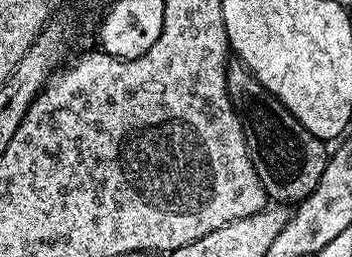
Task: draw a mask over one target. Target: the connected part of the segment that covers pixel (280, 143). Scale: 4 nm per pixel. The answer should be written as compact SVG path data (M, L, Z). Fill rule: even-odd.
M239 60L229 61L228 64L228 95L232 97L232 106L240 117L246 136L248 155L254 164L254 172L258 172L258 180L269 199L276 204L303 202L306 196L310 196L310 192L314 192L314 188L318 188L322 180L322 172L328 163L330 150L329 147L324 147L327 146L325 139L315 138Z

